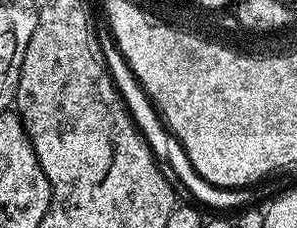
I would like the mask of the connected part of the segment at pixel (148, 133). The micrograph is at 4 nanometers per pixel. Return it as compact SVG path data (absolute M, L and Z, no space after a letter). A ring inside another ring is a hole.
M106 19L96 20L95 30L97 31L97 39L101 43L101 55L105 55L105 63L107 64L109 75L115 81L115 86L119 88L119 94L123 97L123 101L126 103L127 110L131 113L131 117L135 120L135 126L138 127L140 135L147 140L148 147L151 149L151 152L155 154L155 160L166 166L170 176L174 178L180 186L183 184L184 187L196 197L194 200L198 202L200 206L212 205L215 209L236 208L235 210L238 210L240 207L250 206L252 202L254 202L251 201L255 197L254 188L222 189L213 183L209 183L195 170L193 163L189 163L189 155L185 155L185 147L173 136L170 129L167 128L163 118L159 116L159 111L156 109L155 104L151 102L147 92L143 90L143 86L140 85L138 79L135 78L134 71L129 67L129 63L117 43L117 39L113 35L110 23L108 23Z

